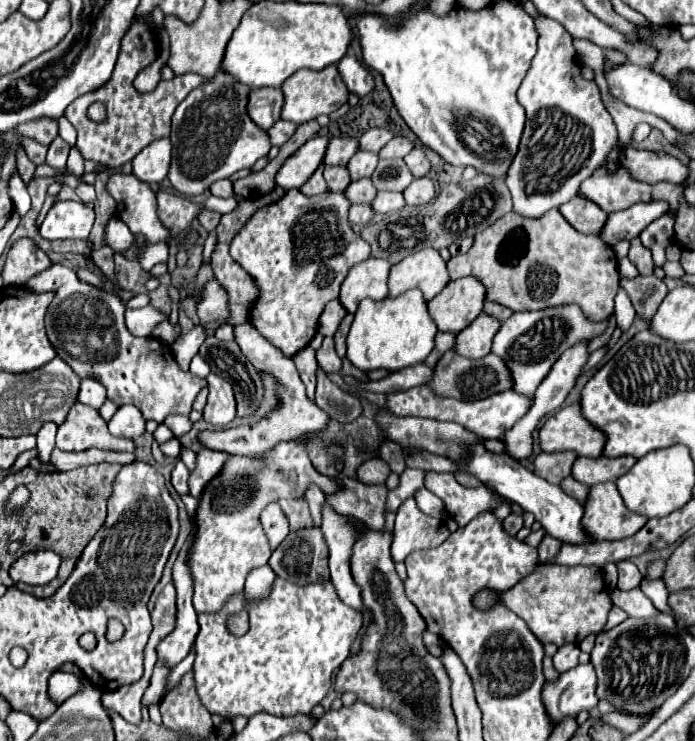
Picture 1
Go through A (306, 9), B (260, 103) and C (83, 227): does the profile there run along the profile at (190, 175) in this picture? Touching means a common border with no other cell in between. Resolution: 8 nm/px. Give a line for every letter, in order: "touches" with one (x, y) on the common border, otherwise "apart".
A: touches (236, 78)
B: touches (250, 116)
C: apart

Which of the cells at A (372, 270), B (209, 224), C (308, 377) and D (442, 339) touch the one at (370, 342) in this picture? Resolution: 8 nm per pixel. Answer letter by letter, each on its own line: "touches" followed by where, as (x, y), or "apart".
A: touches (369, 298)
B: apart
C: apart
D: touches (433, 347)

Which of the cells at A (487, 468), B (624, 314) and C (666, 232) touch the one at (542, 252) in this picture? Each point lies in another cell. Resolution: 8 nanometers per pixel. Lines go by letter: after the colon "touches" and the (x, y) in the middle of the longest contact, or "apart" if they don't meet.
A: apart
B: touches (614, 300)
C: apart

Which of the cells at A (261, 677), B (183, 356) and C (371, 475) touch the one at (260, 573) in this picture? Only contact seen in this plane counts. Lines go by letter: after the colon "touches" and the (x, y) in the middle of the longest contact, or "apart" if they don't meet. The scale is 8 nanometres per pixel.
A: touches (259, 597)
B: apart
C: apart

